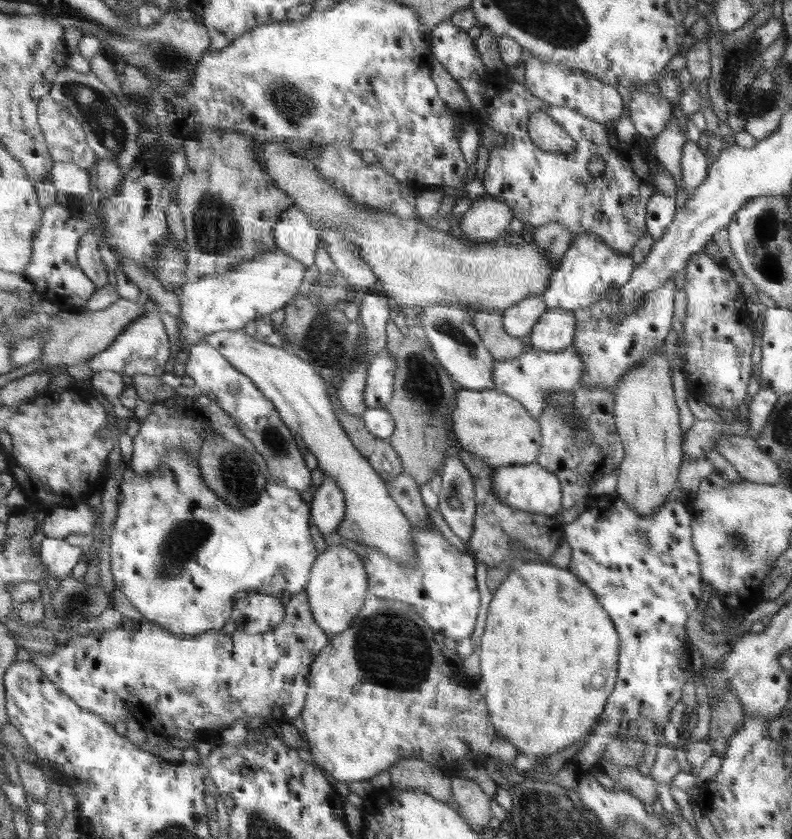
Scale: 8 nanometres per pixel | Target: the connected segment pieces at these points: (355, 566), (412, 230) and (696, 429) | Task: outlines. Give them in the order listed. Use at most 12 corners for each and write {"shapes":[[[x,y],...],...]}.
{"shapes":[[[325,546],[305,592],[329,639],[348,629],[369,587],[362,558]],[[284,142],[258,162],[398,305],[509,309],[555,268],[359,206]],[[695,419],[682,443],[685,457],[703,460],[718,437],[746,435],[738,423]]]}

